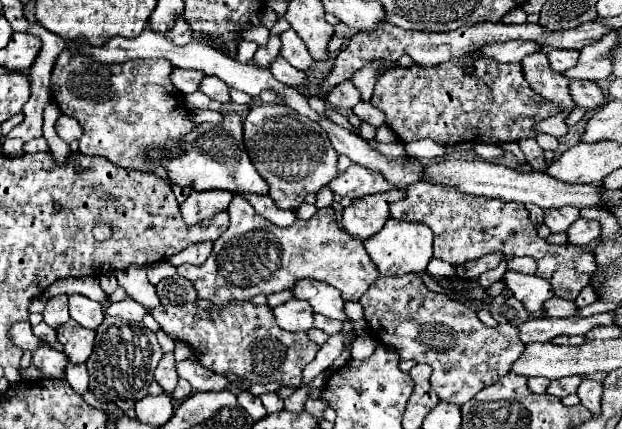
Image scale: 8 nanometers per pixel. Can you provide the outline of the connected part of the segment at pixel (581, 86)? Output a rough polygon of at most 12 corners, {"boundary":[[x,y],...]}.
{"boundary":[[571,80],[573,102],[585,110],[603,104],[603,90],[591,80]]}

